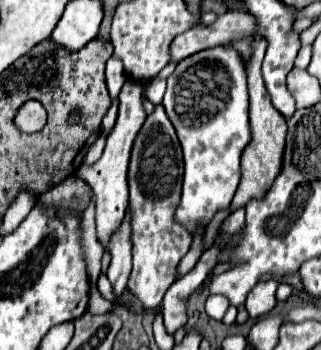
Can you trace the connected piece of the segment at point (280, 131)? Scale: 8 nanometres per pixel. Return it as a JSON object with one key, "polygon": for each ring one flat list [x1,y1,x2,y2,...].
{"polygon":[[261,36,253,38,253,56,249,60,245,60,245,74,247,74,247,86,249,86,251,140,241,154,241,182,239,182,239,188,235,192,235,198,233,198,229,210,223,210,215,216,215,222,223,222,227,218,227,214,231,214,235,208,245,206,251,198,261,198,269,190,269,186,273,184,275,176,281,170,287,122,281,116,281,112,277,112,277,108,273,108,273,102,271,102,269,92,265,88,265,82,261,78,261,62,263,62,263,56,265,56,265,48,267,48,265,38,261,38]]}

